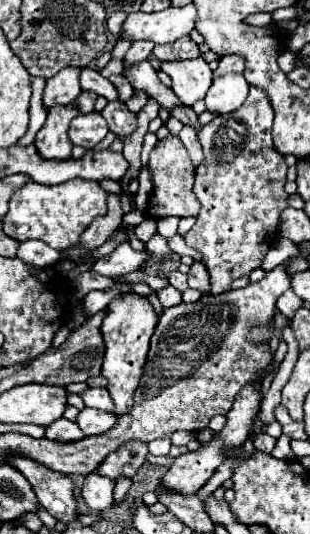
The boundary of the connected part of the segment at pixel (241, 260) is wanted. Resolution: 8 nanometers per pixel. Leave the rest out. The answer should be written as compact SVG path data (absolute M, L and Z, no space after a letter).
M251 86L247 100L241 108L217 116L213 122L205 124L199 132L199 142L205 152L203 170L195 174L195 196L201 202L201 212L195 226L187 232L185 242L199 250L205 256L205 266L211 274L211 294L225 292L229 284L241 276L249 276L251 270L259 268L271 242L277 238L279 214L289 206L287 204L287 164L283 156L275 150L271 140L271 122L273 108L265 90Z

